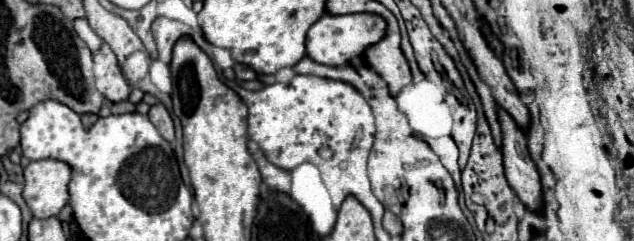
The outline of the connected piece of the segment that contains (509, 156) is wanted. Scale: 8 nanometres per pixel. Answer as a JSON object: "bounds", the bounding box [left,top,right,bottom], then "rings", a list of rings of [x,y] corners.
{"bounds":[498,109,542,211],"rings":[[[498,109],[498,119],[502,127],[502,157],[508,185],[530,211],[536,211],[542,205],[542,185],[540,173],[526,147],[526,131],[518,127],[504,109]]]}

